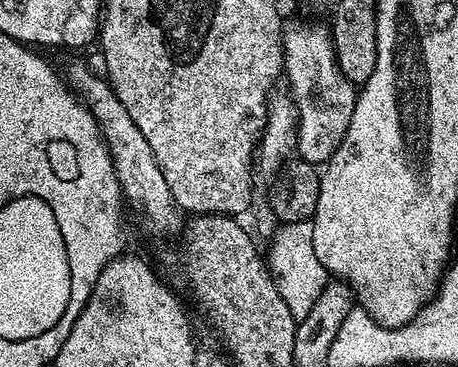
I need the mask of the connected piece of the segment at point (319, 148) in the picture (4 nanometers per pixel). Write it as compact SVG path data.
M298 22L295 26L287 25L282 35L282 65L284 67L284 82L288 87L288 93L294 99L294 108L298 115L298 144L296 154L301 161L325 164L338 150L340 140L344 140L344 132L348 124L352 124L352 112L354 102L358 98L358 90L355 83L349 82L340 72L336 52L334 51L334 39L327 27L305 26Z

